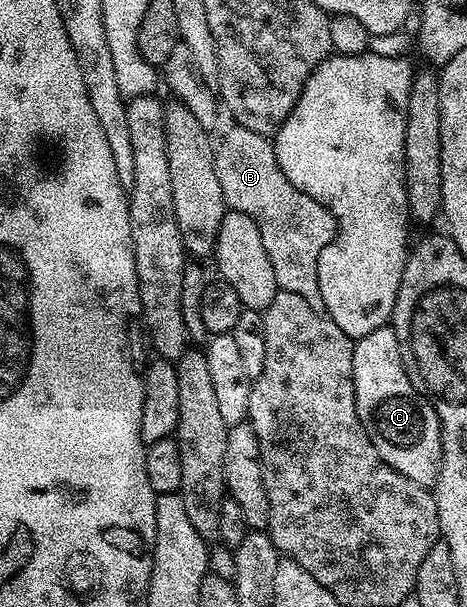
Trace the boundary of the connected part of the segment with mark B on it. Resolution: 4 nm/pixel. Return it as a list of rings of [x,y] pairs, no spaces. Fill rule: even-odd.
[[[237,125],[230,128],[222,135],[222,140],[217,140],[214,148],[216,157],[216,177],[220,177],[220,189],[224,189],[224,201],[227,208],[240,213],[248,213],[252,221],[256,221],[256,229],[260,229],[260,237],[264,241],[264,250],[268,252],[268,261],[272,261],[272,270],[276,273],[279,288],[288,293],[296,293],[296,297],[304,297],[316,313],[326,314],[324,297],[320,297],[320,281],[318,280],[318,262],[320,253],[330,244],[338,234],[338,221],[333,213],[320,201],[308,197],[280,169],[276,161],[273,142],[260,133],[252,133],[252,129],[244,129]]]

